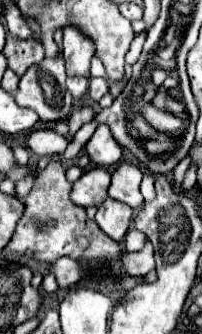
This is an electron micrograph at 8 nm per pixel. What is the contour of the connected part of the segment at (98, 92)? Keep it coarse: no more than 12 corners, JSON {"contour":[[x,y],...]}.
{"contour":[[90,79],[88,89],[92,101],[100,101],[108,93],[108,81]]}

